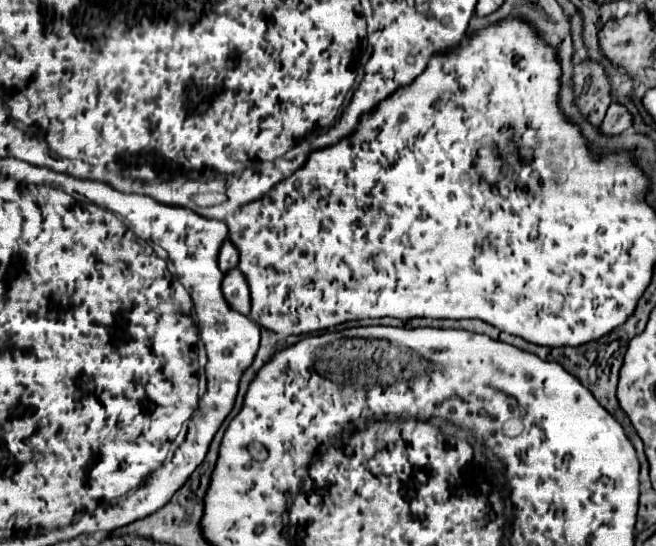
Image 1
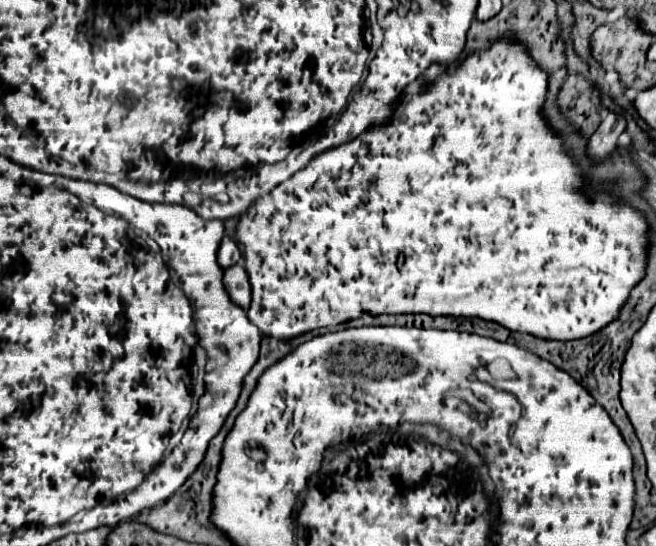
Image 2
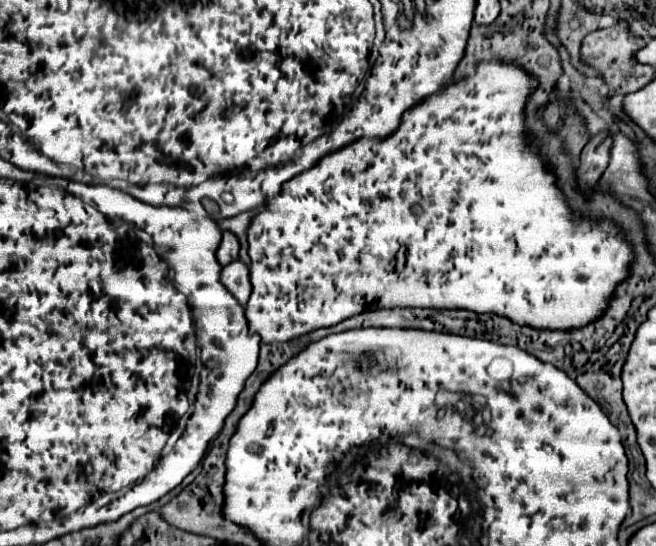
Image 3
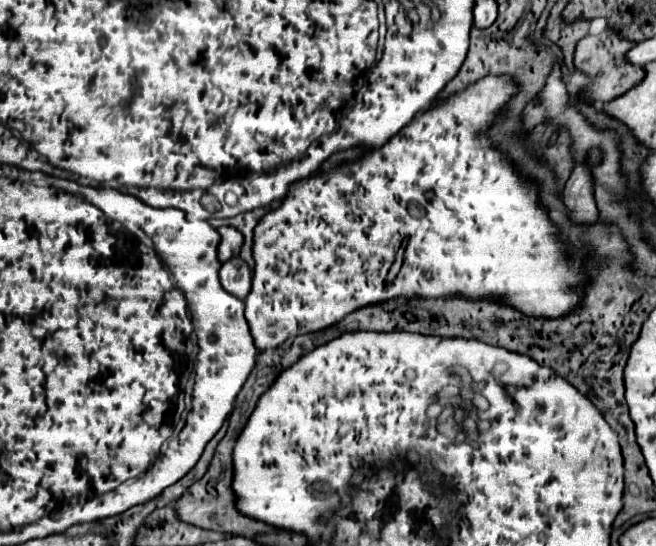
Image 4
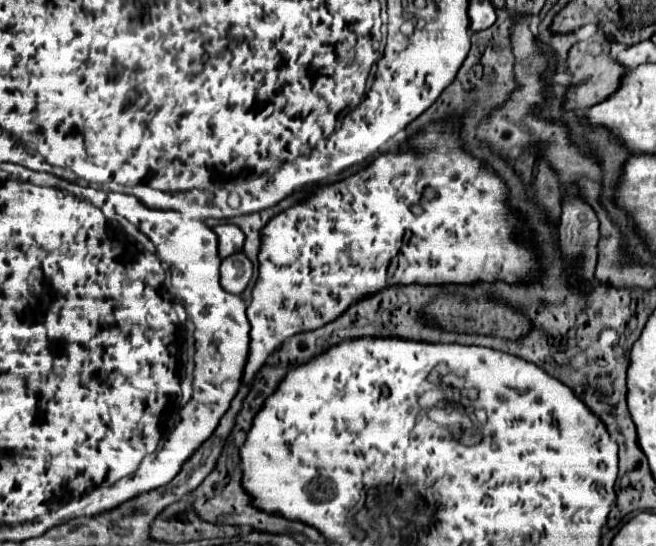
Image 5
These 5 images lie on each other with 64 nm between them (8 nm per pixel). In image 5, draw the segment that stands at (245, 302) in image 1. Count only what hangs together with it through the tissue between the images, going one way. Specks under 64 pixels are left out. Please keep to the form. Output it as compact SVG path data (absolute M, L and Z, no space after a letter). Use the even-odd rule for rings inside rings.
M232 254L222 260L220 284L230 294L242 294L252 278L252 262L242 254Z

